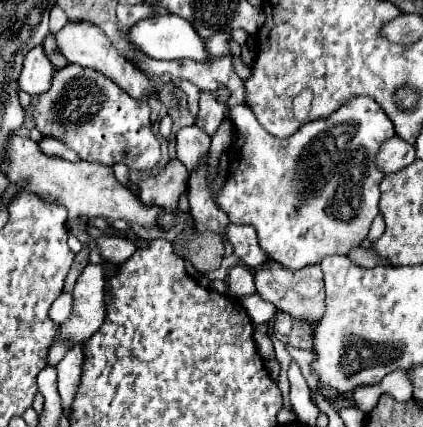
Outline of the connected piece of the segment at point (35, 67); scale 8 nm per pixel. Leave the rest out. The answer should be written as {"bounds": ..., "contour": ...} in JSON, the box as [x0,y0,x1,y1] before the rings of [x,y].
{"bounds":[19,45,55,95],"contour":[[[37,45],[27,53],[27,59],[23,59],[23,71],[19,75],[19,89],[29,95],[45,93],[51,85],[51,75],[55,69],[51,67],[49,59],[43,53],[43,47]]]}

